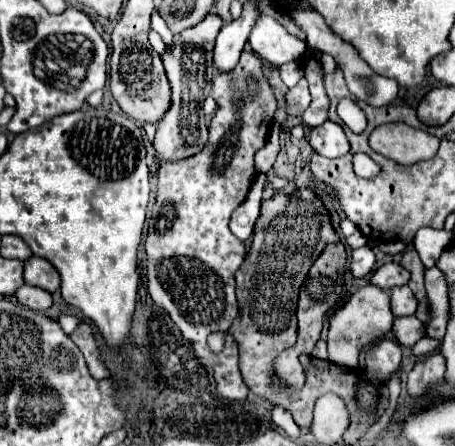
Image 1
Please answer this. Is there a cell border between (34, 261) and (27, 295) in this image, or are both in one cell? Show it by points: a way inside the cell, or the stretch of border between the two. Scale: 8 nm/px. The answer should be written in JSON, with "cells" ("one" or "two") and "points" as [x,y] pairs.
{"cells":"two","points":[[25,284],[28,284],[29,286],[36,286],[37,288],[43,288],[43,290],[47,290],[47,292],[50,292],[52,295]]}

